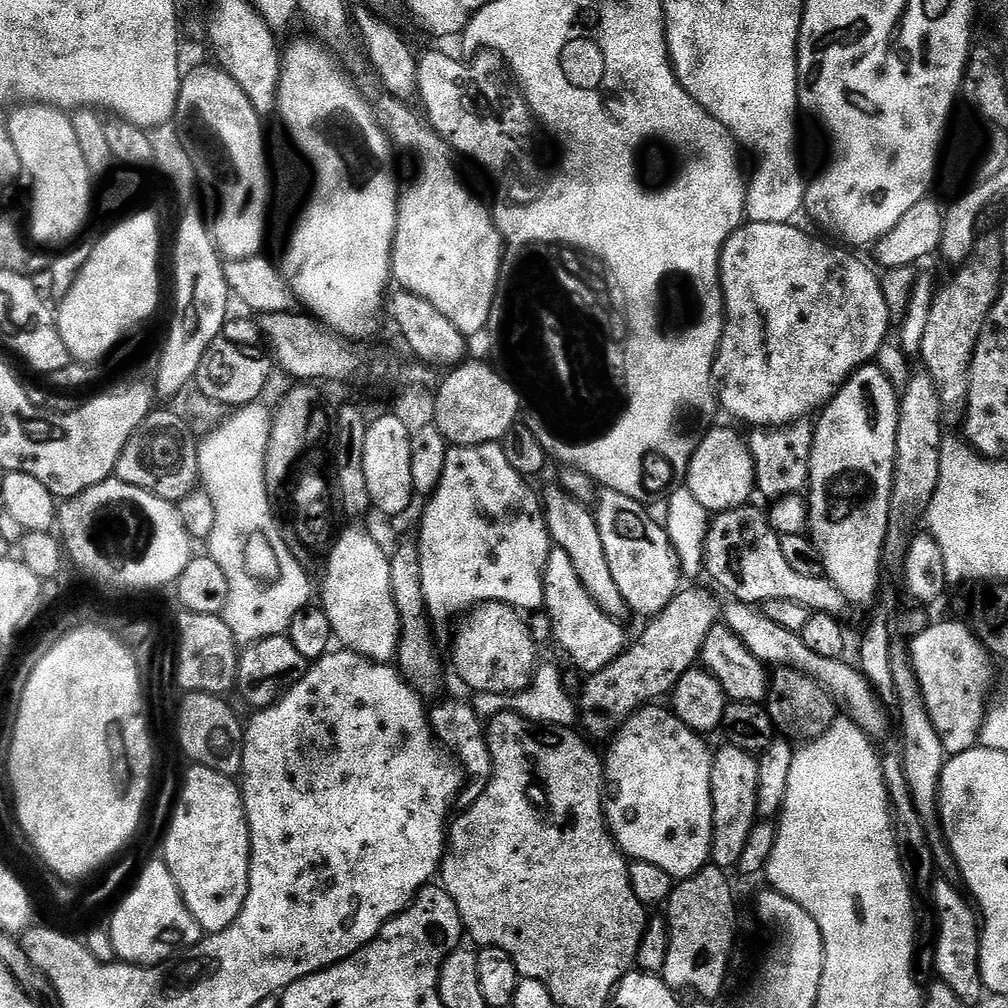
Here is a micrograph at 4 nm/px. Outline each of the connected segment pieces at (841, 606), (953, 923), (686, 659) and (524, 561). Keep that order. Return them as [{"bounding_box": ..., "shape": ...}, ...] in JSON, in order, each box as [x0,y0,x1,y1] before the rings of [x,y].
[{"bounding_box":[702,507,850,617],"shape":[[[752,507],[731,508],[709,523],[703,542],[702,568],[706,576],[708,572],[709,578],[718,587],[725,588],[732,600],[741,600],[744,604],[762,606],[767,600],[782,598],[806,606],[809,613],[843,617],[843,612],[850,608],[846,594],[823,574],[807,576],[793,570],[782,554],[781,535],[772,528],[764,512]]]},{"bounding_box":[932,880,986,1006],"shape":[[[940,880],[932,888],[932,904],[940,911],[940,929],[936,932],[936,972],[939,983],[950,986],[966,1006],[972,1006],[986,989],[980,977],[980,929],[973,905],[962,895],[959,887],[951,888]]]},{"bounding_box":[578,590,714,741],"shape":[[[684,590],[645,624],[648,625],[640,637],[633,644],[631,641],[610,666],[585,679],[588,681],[580,692],[580,700],[578,696],[578,724],[584,727],[583,735],[589,741],[607,741],[633,712],[659,701],[659,696],[667,697],[678,680],[694,668],[714,620],[707,602]]]},{"bounding_box":[418,443,553,620],"shape":[[[499,443],[475,444],[474,446],[462,446],[457,444],[449,447],[444,456],[444,465],[440,468],[440,479],[436,481],[435,489],[431,496],[427,497],[424,508],[424,517],[420,520],[420,536],[418,535],[418,547],[420,549],[420,578],[422,580],[422,598],[429,617],[436,620],[448,620],[451,616],[459,617],[467,613],[478,604],[488,604],[496,600],[500,604],[509,604],[512,608],[523,610],[532,614],[544,607],[544,571],[548,555],[553,542],[544,521],[544,512],[541,508],[541,497],[536,492],[532,493],[529,481],[510,464],[503,447]]]}]

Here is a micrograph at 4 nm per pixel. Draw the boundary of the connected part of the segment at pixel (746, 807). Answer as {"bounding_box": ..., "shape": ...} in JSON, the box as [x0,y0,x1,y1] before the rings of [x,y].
{"bounding_box":[710,746,760,870],"shape":[[[731,746],[716,748],[712,758],[712,845],[710,860],[717,868],[732,870],[737,867],[743,848],[747,846],[756,815],[756,786],[760,765],[751,752]]]}

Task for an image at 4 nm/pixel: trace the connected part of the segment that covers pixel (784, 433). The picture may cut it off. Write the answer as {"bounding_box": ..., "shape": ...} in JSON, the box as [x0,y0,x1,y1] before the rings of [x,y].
{"bounding_box":[746,422,813,502],"shape":[[[791,422],[783,426],[761,427],[752,430],[746,440],[746,451],[754,473],[754,488],[775,502],[785,496],[803,493],[808,487],[808,463],[812,457],[813,425],[806,422]]]}

